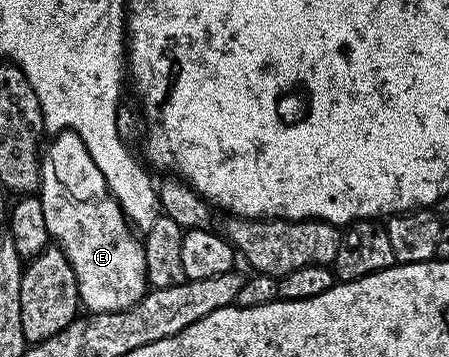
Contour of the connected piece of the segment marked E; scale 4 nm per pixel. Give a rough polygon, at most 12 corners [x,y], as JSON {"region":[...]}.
{"region":[[72,130],[42,150],[49,239],[81,307],[125,310],[150,289],[143,241],[111,196],[75,198],[96,174]]}

